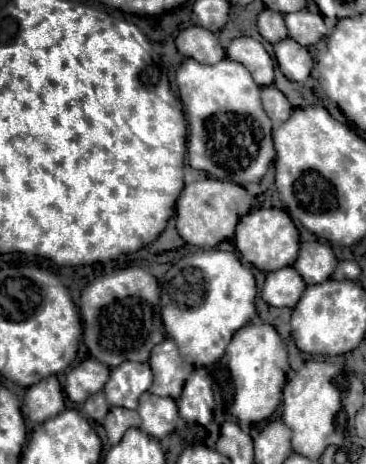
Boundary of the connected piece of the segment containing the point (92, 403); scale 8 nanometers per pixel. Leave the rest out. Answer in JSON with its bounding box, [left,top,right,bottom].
[83,391,109,423]

